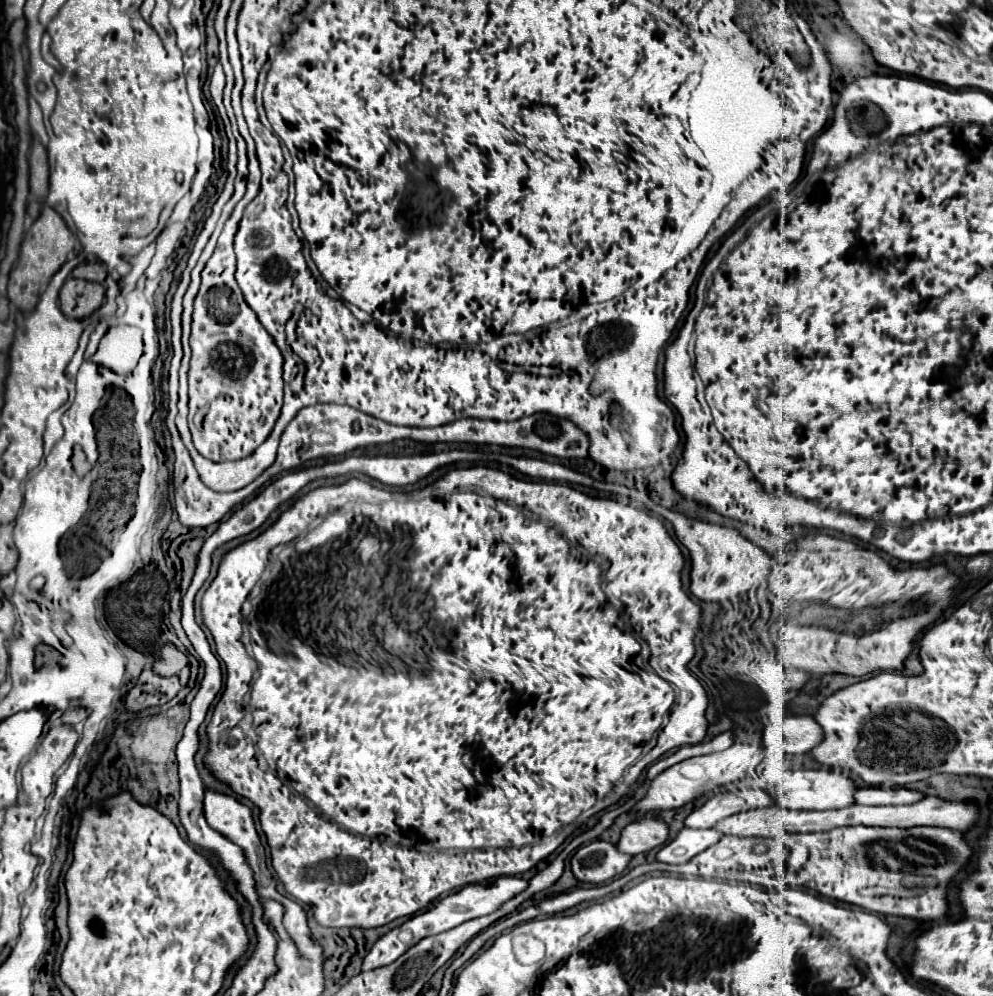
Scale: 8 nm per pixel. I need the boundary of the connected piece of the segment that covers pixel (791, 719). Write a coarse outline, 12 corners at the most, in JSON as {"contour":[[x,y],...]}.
{"contour":[[789,715],[787,751],[807,753],[823,739],[811,715]]}

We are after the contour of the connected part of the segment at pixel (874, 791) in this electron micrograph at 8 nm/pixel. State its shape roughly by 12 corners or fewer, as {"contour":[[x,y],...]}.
{"contour":[[861,787],[857,805],[911,805],[923,793],[909,789]]}

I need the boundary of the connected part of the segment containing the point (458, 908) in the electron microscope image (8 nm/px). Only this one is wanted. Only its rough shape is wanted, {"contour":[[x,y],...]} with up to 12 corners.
{"contour":[[521,877],[463,887],[383,935],[363,959],[371,971],[429,935],[499,909]]}

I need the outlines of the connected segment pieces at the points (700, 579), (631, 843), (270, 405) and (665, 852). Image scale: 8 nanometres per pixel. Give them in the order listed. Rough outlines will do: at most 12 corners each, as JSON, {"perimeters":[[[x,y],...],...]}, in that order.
{"perimeters":[[[665,511],[691,555],[689,591],[723,601],[769,581],[773,559],[735,529]],[[647,815],[623,829],[617,849],[635,857],[663,845],[667,823]],[[247,191],[195,297],[189,431],[211,461],[251,455],[283,405],[283,357],[235,281],[233,237]],[[681,829],[657,861],[681,865],[721,839],[715,829]]]}

